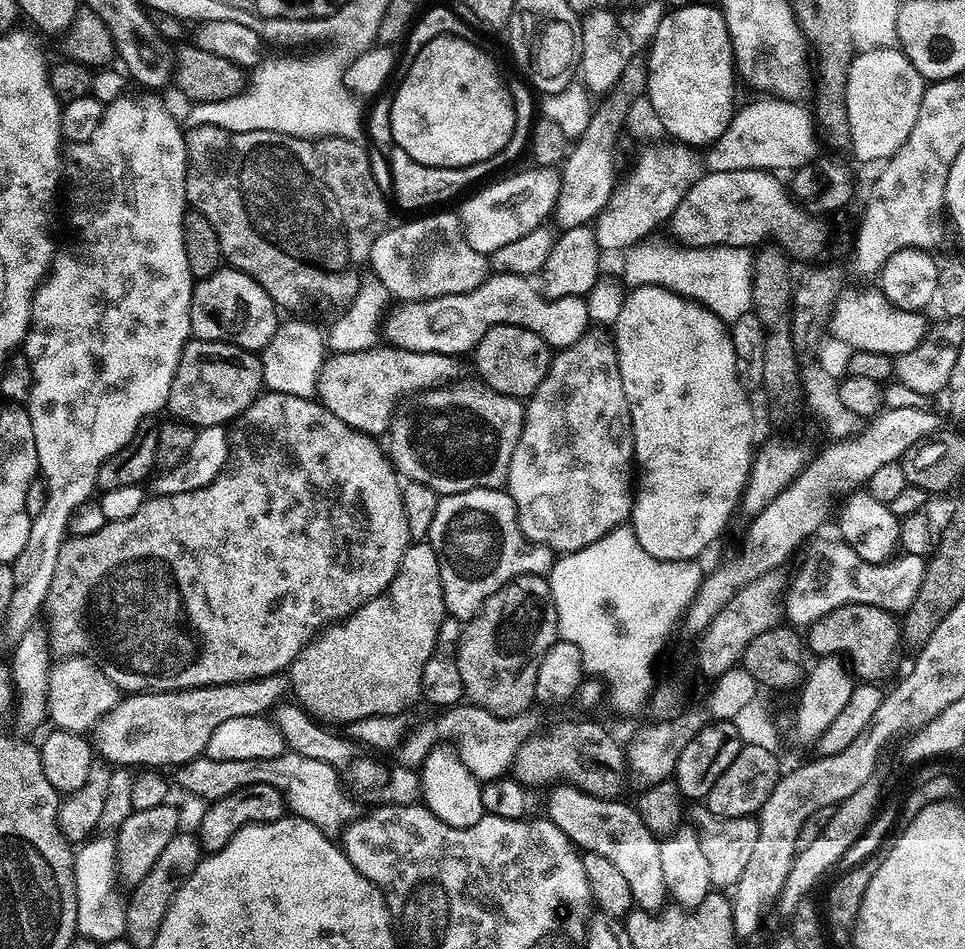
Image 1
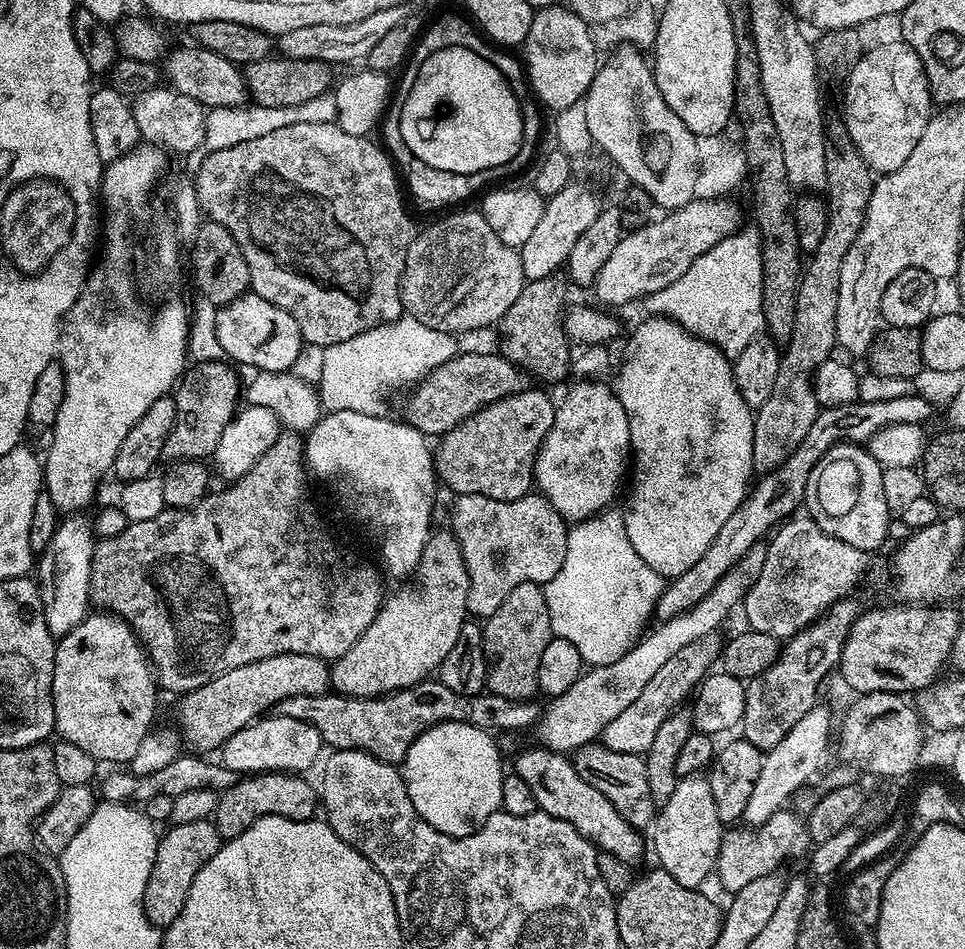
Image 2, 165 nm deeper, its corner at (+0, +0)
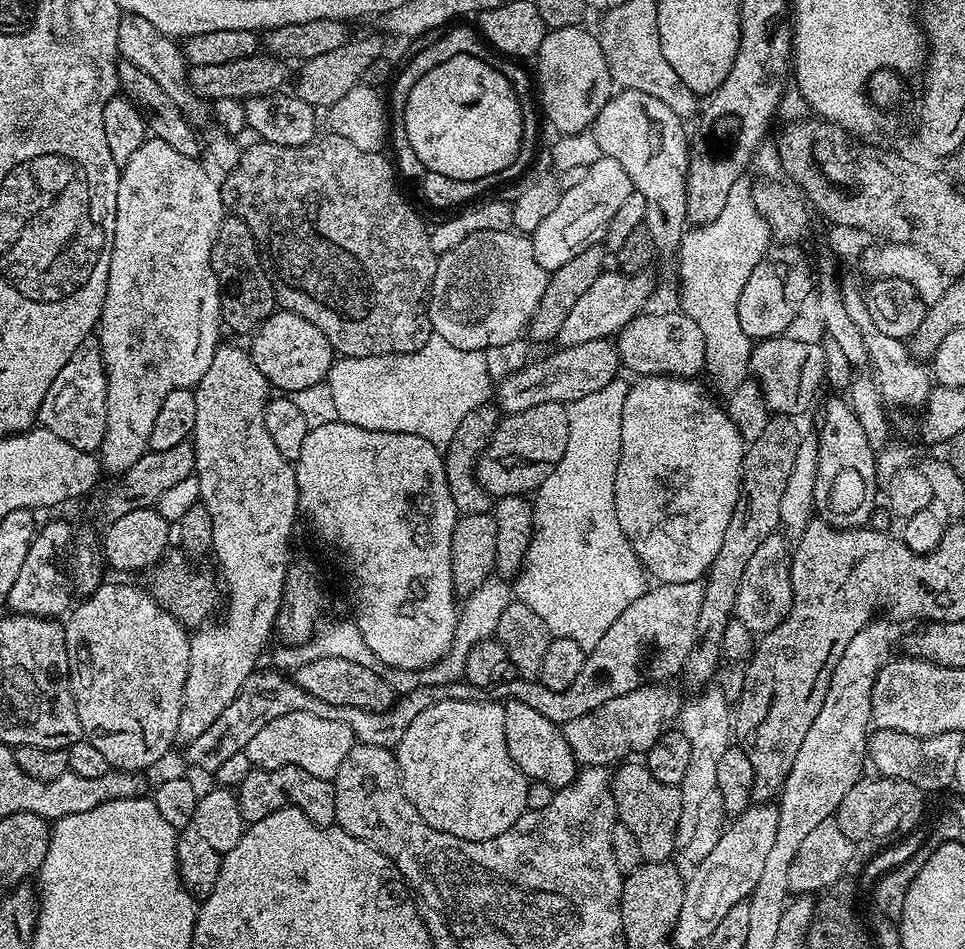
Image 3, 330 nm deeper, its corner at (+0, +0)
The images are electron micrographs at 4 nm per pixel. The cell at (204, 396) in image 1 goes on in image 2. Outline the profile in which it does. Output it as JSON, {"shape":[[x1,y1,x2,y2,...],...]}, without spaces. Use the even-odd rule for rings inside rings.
{"shape":[[223,359,202,361,193,368,192,377,191,372,187,377,188,384,181,383,174,392,176,424,170,430,164,447,164,456,172,462,207,461,207,456,209,459,215,453,226,426,236,415,242,400,242,383,231,363]]}

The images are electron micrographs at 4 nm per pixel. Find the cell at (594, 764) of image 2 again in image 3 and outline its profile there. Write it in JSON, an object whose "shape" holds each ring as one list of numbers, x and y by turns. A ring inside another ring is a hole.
{"shape":[[632,762,621,763,612,772,612,793,619,823,624,824,626,830,634,834,634,838,638,838,638,846,642,849,645,861,671,861,676,852,678,820,682,818,682,794,679,787,658,782,658,778,650,774,647,763,628,763]]}

